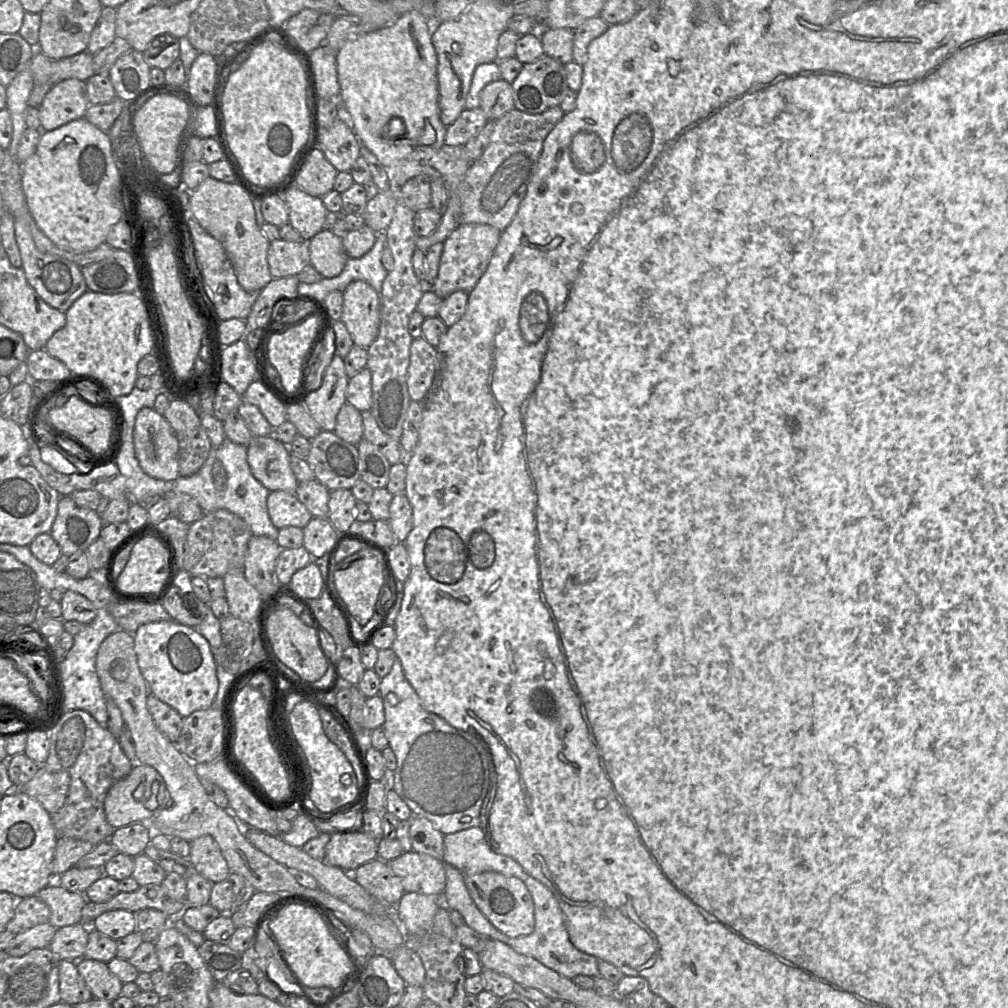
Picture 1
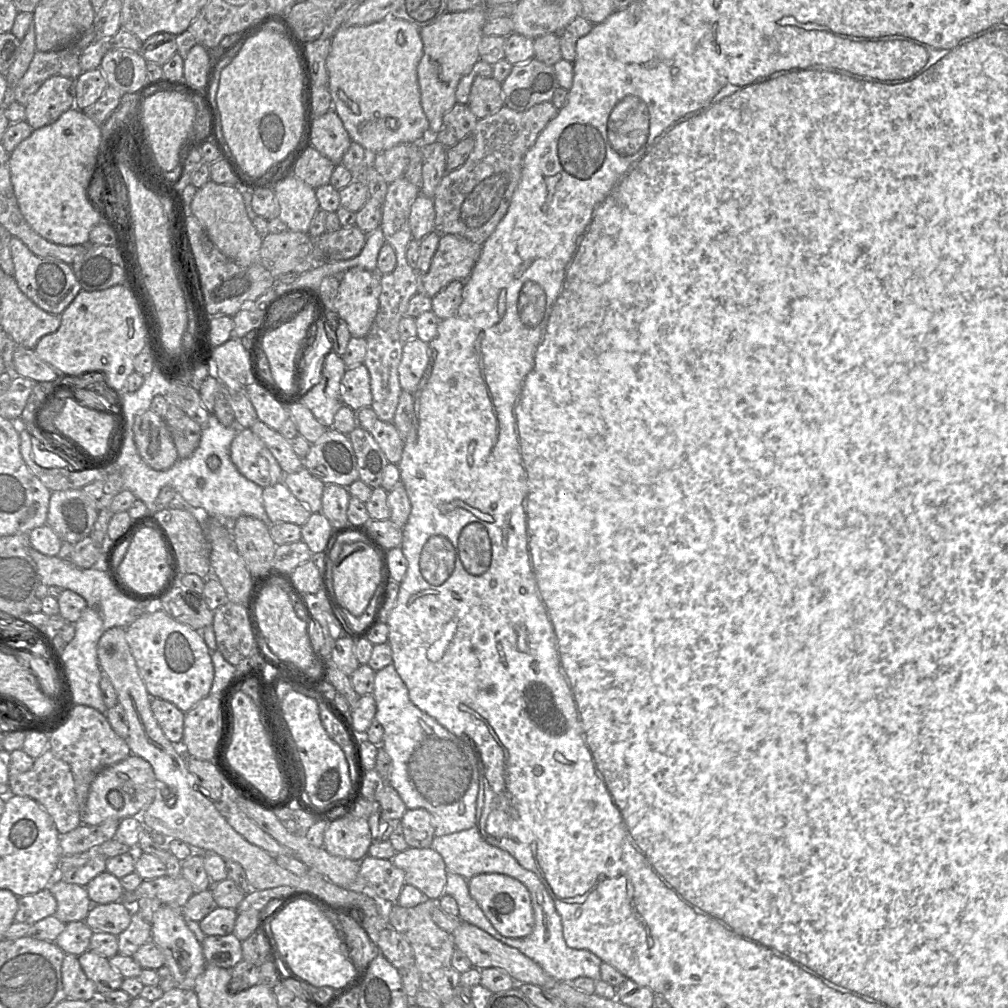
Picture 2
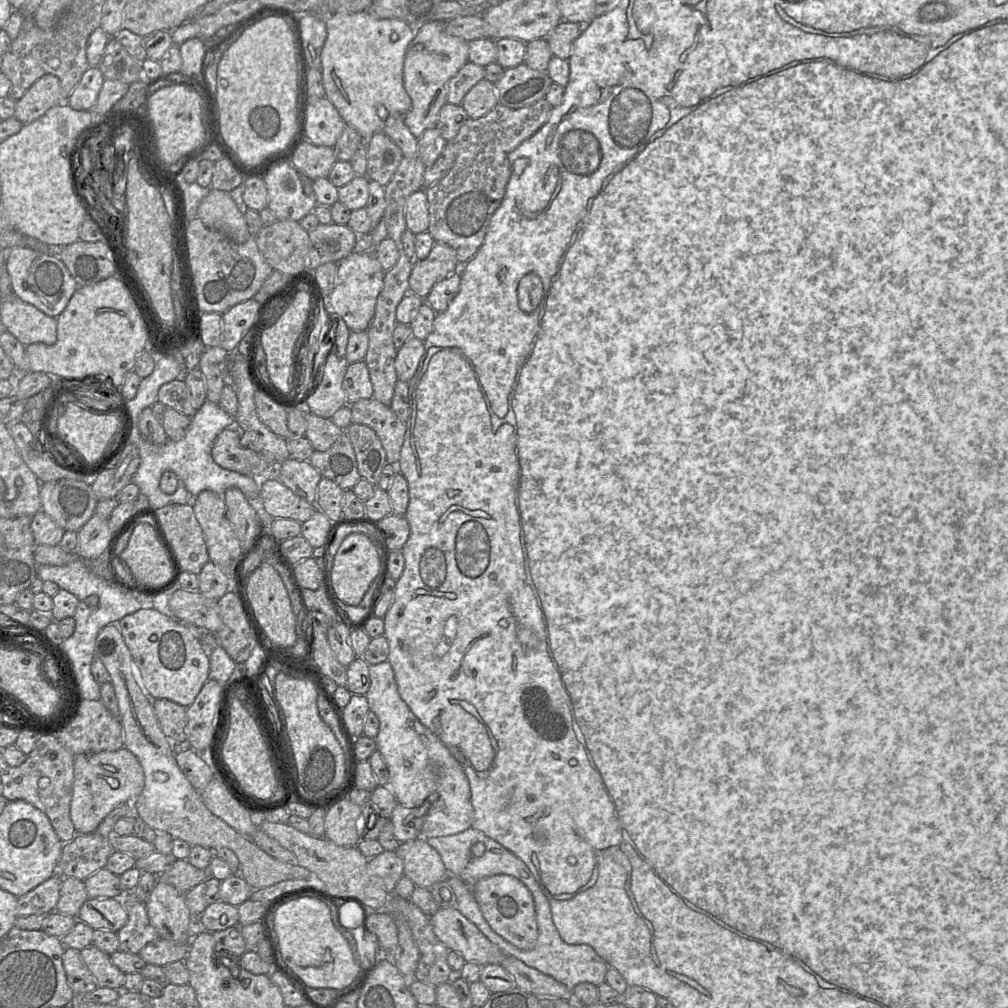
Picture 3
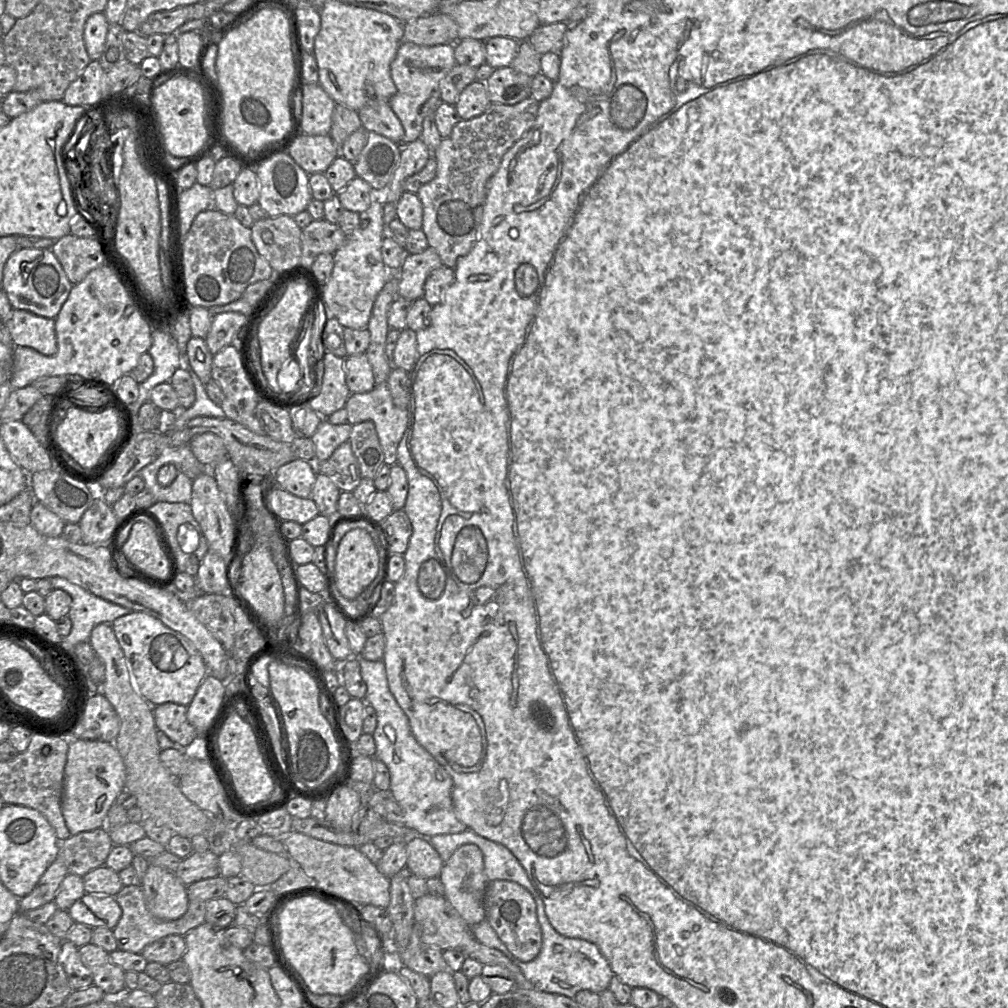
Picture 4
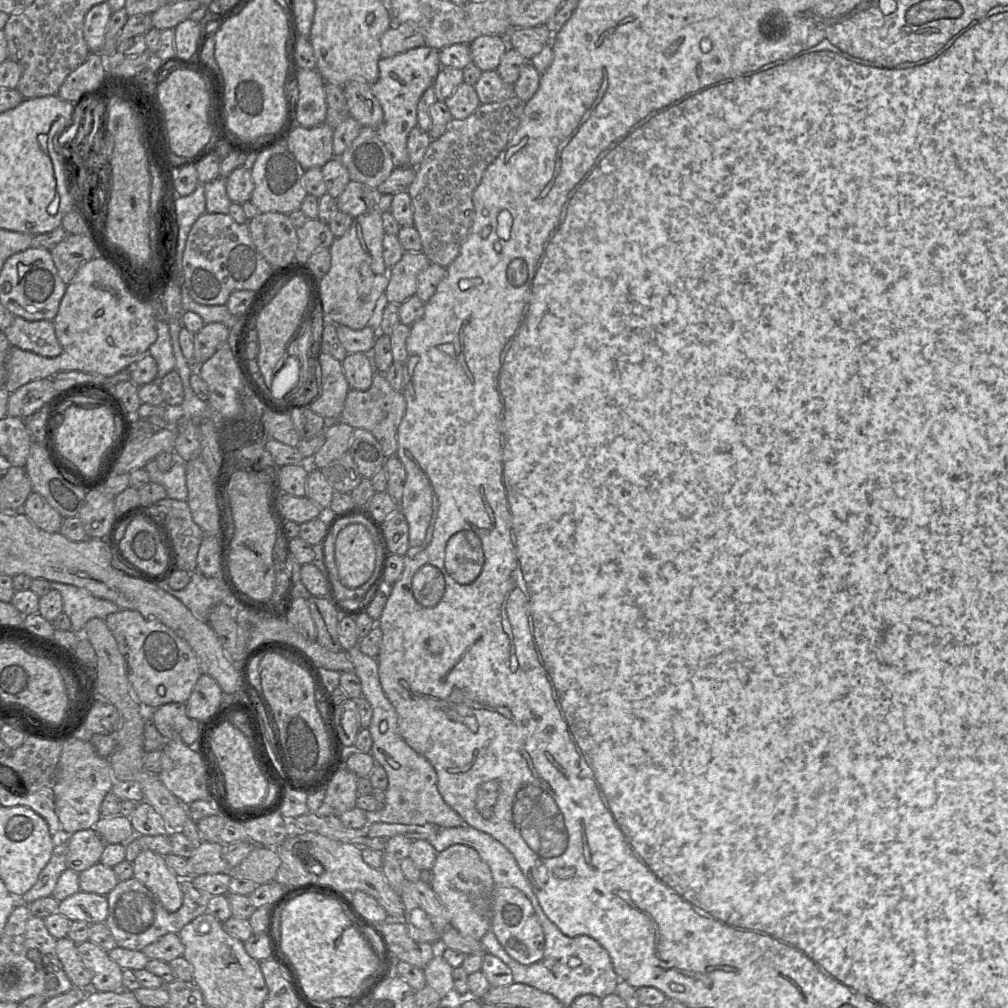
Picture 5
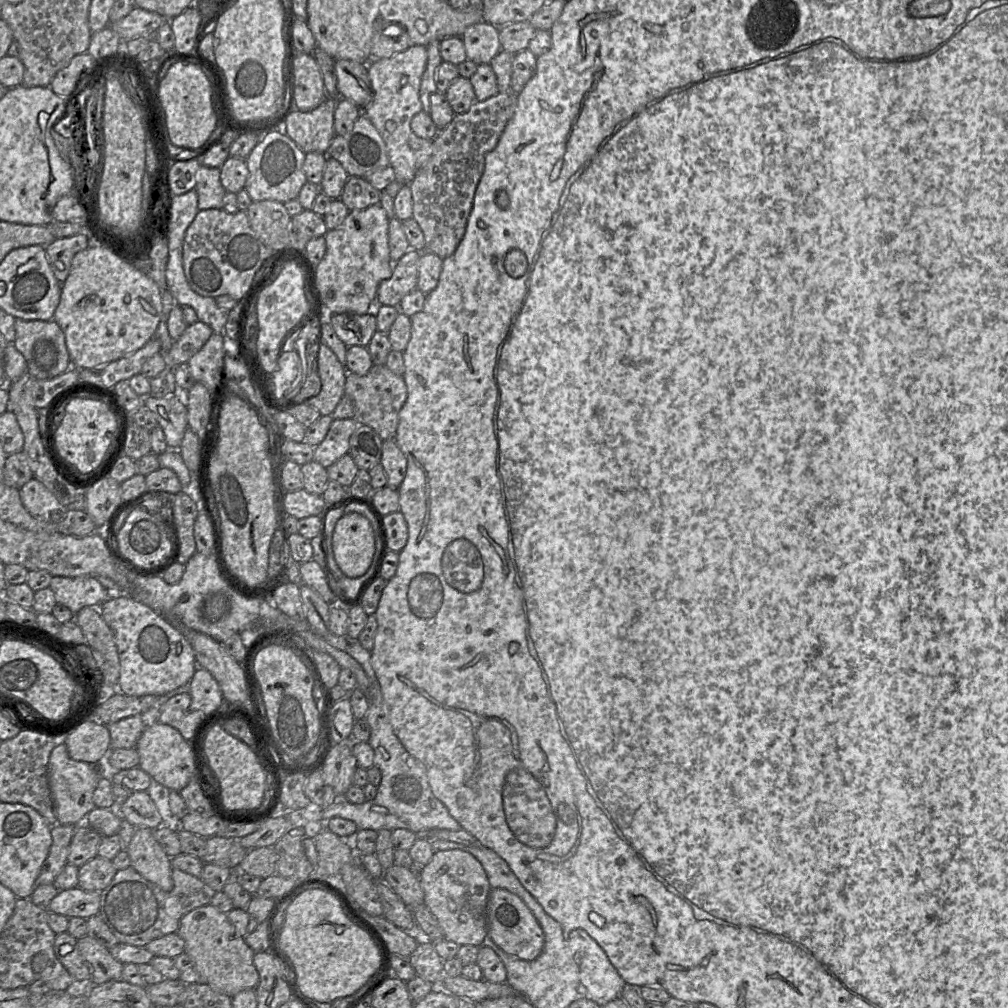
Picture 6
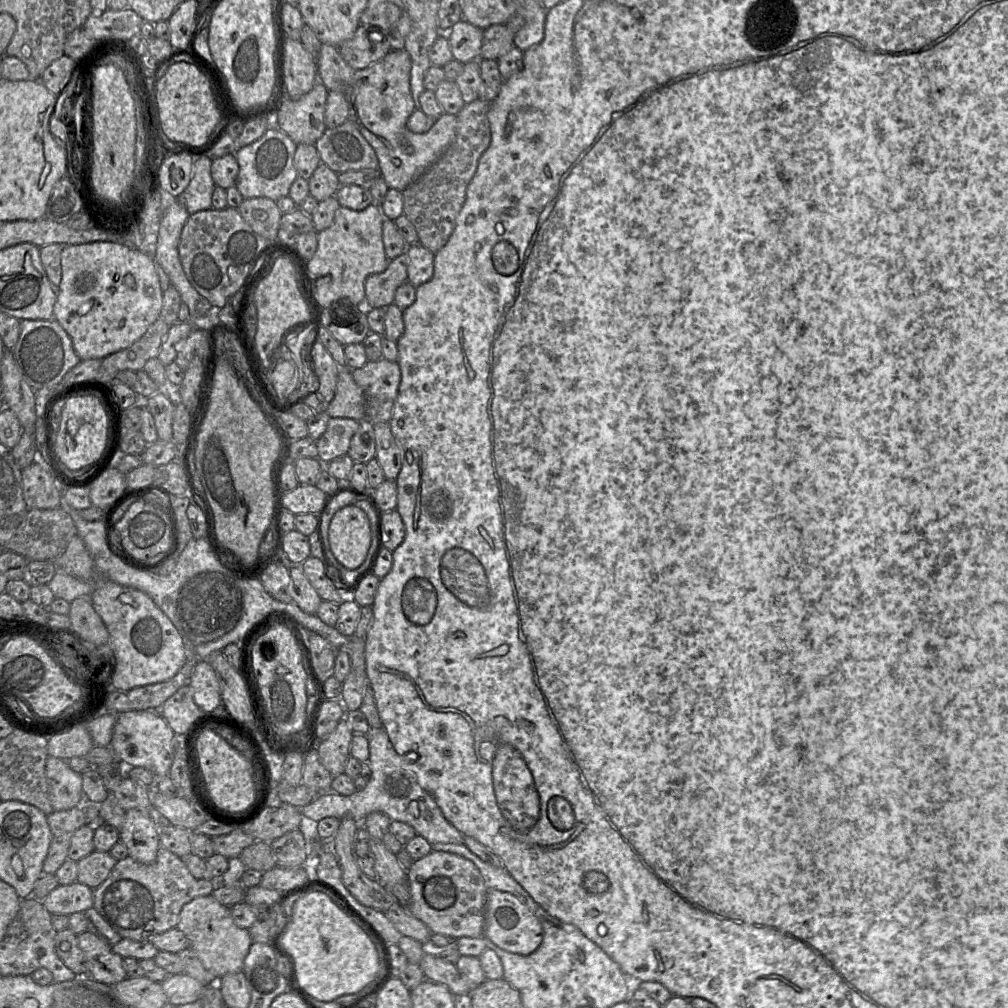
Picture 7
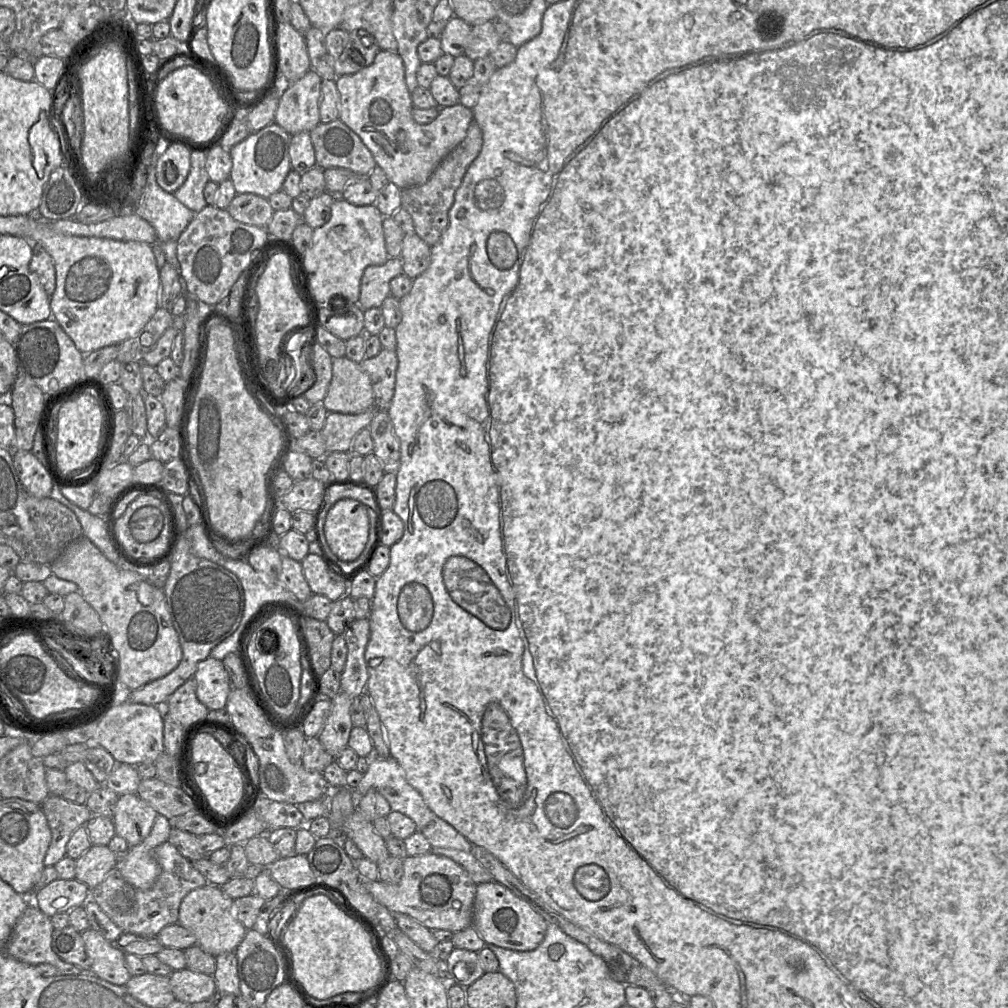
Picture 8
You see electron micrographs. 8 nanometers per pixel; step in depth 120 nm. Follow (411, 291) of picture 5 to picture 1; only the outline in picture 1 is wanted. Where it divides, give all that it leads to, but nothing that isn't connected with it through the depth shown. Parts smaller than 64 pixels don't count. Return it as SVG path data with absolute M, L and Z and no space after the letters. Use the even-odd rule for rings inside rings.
M462 224L446 238L436 279L428 287L441 299L456 291L470 292L487 269L499 242L499 229L487 224Z

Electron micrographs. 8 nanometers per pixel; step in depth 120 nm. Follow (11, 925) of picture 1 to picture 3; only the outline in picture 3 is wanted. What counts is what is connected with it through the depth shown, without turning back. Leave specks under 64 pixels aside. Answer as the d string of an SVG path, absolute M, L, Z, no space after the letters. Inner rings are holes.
M56 873L24 896L18 897L18 917L48 915L49 913L56 911L62 878L63 876Z

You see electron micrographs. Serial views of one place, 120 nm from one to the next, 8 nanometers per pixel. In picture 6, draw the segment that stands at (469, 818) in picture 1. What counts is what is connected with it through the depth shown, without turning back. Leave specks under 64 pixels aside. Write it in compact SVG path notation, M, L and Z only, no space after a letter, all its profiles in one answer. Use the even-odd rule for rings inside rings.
M328 633L323 637L331 646L342 650L355 659L365 671L369 683L367 688L368 710L366 721L370 725L369 744L374 751L374 766L381 771L381 783L374 799L362 804L353 804L339 797L329 807L322 809L322 819L328 821L341 817L353 821L359 829L395 830L408 829L414 833L427 832L431 829L457 831L461 825L450 815L447 807L433 794L425 766L411 755L396 736L388 716L388 705L385 702L379 680L371 665L371 652L362 647L358 639L348 635L337 636Z

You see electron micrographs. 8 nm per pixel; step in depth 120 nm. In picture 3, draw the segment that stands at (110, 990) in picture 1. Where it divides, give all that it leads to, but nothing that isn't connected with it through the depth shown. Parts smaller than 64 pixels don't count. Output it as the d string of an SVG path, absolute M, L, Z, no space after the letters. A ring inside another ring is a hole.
M93 944L80 950L80 955L99 987L123 991L126 974L113 964L110 955Z

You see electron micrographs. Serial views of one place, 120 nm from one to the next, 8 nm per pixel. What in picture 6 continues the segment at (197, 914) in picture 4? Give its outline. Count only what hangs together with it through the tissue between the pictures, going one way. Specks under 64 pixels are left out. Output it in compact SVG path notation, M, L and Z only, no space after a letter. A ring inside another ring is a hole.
M132 866L116 872L110 884L100 892L101 899L98 915L116 936L119 943L145 947L154 939L177 932L182 917L197 907L209 904L216 893L200 877L193 876L179 869L173 868L172 878L174 882L173 889L171 891L164 891L141 876Z

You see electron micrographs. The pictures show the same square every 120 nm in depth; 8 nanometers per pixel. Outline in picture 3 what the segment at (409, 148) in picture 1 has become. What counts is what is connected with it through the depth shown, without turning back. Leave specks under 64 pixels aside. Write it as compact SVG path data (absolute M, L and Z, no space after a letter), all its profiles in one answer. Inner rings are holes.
M364 10L357 13L334 14L327 20L325 20L325 24L327 29L327 37L321 53L321 72L326 97L336 107L345 124L353 127L364 139L369 139L373 134L377 132L382 132L384 125L384 120L382 120L377 114L377 104L383 104L387 111L390 112L390 114L398 113L400 115L405 115L411 109L412 101L407 91L405 90L403 82L403 66L407 49L413 38L415 37L416 26L410 25L409 23L401 19L376 18L369 12L369 10Z

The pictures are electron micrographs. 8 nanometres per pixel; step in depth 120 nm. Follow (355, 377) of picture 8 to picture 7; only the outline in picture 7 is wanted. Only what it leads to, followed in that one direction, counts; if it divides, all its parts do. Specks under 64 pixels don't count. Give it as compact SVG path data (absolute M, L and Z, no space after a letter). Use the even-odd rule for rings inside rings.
M340 369L335 396L326 411L330 418L367 420L364 394L352 377L352 370L355 369Z

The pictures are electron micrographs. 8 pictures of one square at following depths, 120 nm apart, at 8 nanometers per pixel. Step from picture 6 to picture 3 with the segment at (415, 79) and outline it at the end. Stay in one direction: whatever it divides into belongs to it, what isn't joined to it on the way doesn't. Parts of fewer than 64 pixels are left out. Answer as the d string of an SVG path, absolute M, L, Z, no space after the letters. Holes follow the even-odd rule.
M431 20L416 26L415 37L410 43L404 59L403 82L412 101L411 109L405 114L405 124L417 139L425 130L436 126L440 109L447 103L449 81L468 62L468 42L463 38L448 34L445 31L444 22Z

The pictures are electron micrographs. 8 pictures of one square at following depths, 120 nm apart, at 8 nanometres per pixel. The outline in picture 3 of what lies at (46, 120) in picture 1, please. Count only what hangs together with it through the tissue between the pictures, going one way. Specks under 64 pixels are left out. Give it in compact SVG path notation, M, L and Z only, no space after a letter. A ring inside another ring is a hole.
M46 74L33 83L23 97L16 101L14 117L23 124L28 124L57 105L68 105L68 98L62 97L59 79L55 75Z

